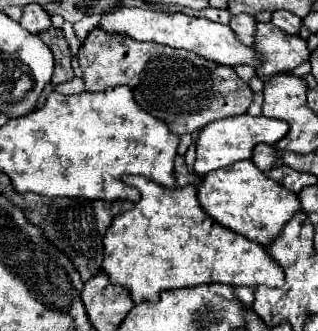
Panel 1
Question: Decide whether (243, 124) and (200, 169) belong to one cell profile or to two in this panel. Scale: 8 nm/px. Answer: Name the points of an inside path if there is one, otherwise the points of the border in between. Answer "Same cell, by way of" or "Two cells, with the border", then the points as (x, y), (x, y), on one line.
Same cell, by way of (216, 146), (207, 168)

